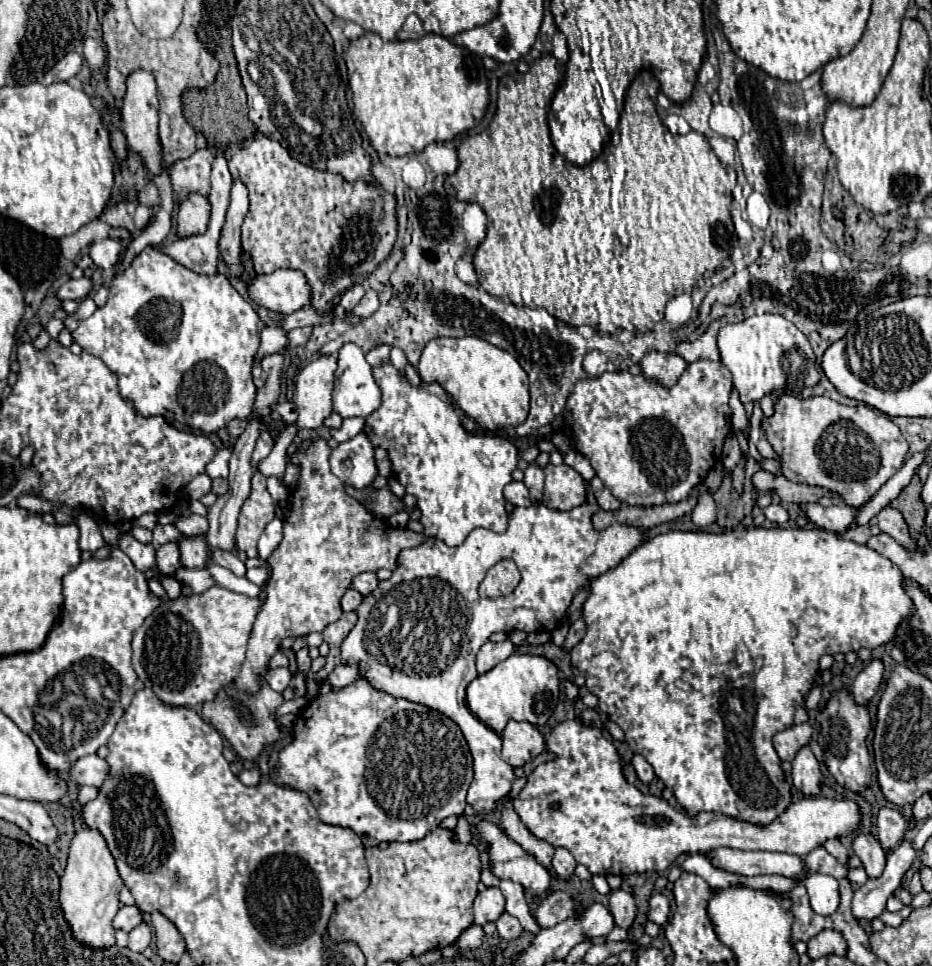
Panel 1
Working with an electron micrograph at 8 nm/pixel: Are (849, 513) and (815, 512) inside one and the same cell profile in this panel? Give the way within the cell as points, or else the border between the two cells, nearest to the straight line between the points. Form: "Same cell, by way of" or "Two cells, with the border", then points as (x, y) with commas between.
Same cell, by way of (832, 526)

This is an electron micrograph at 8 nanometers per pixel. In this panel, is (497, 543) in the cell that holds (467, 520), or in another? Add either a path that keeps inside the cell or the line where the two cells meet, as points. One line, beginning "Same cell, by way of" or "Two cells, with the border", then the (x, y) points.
Two cells, with the border (457, 547), (465, 542), (467, 536), (475, 528), (486, 528), (487, 530), (502, 534), (507, 530), (508, 517)

